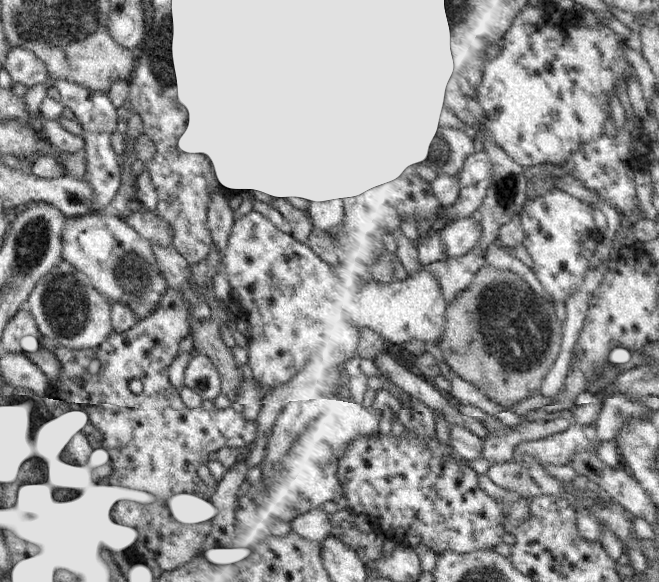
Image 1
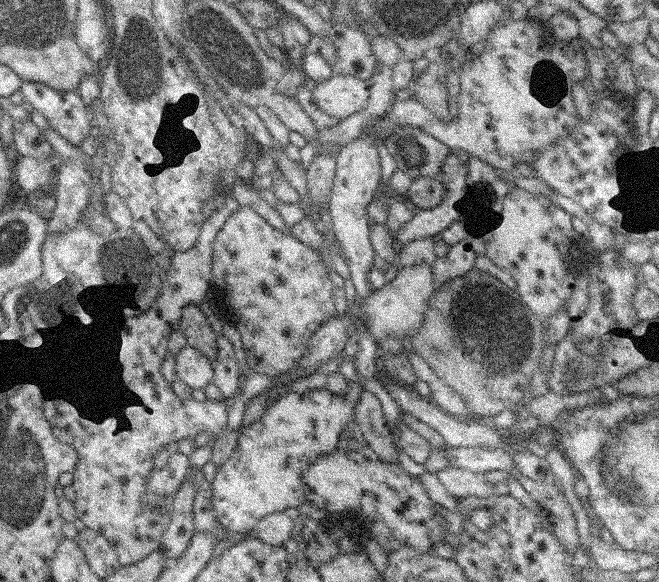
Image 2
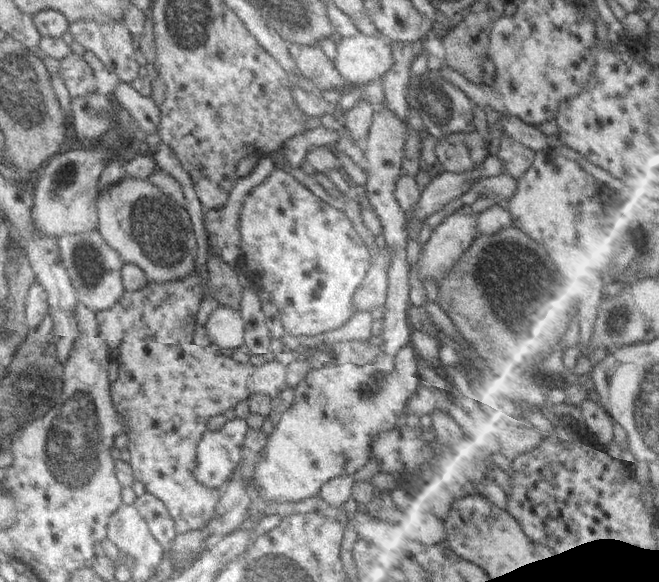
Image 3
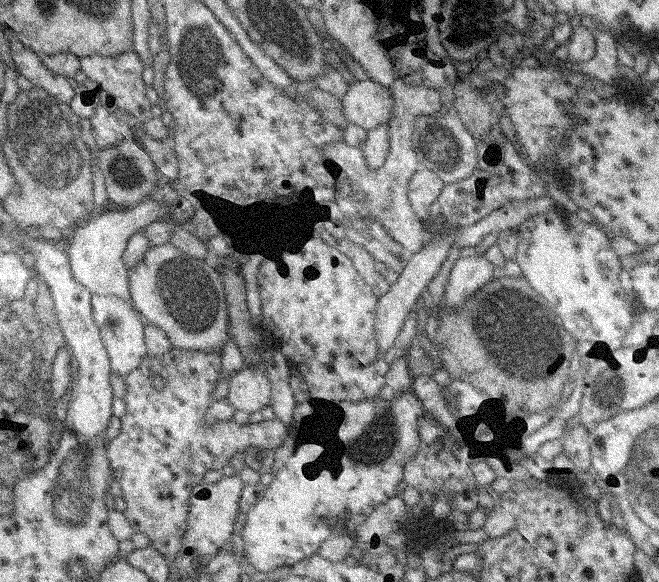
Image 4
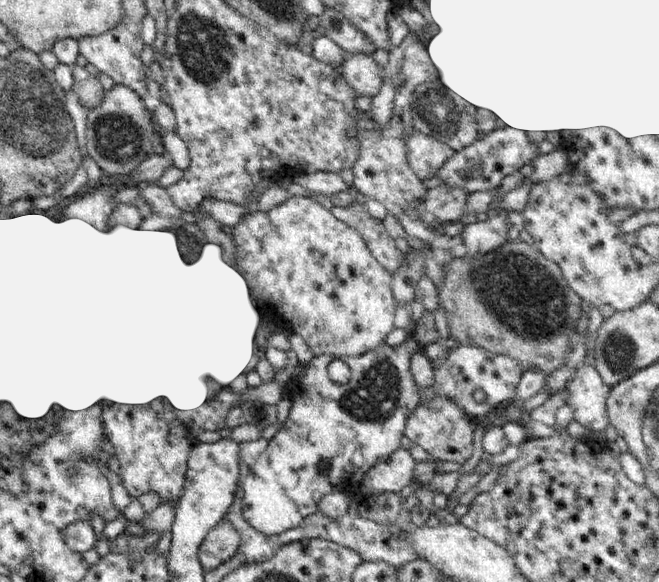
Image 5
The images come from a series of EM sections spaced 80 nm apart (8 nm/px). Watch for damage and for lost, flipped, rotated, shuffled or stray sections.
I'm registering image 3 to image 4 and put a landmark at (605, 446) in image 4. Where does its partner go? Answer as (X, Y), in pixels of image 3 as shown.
(607, 379)

